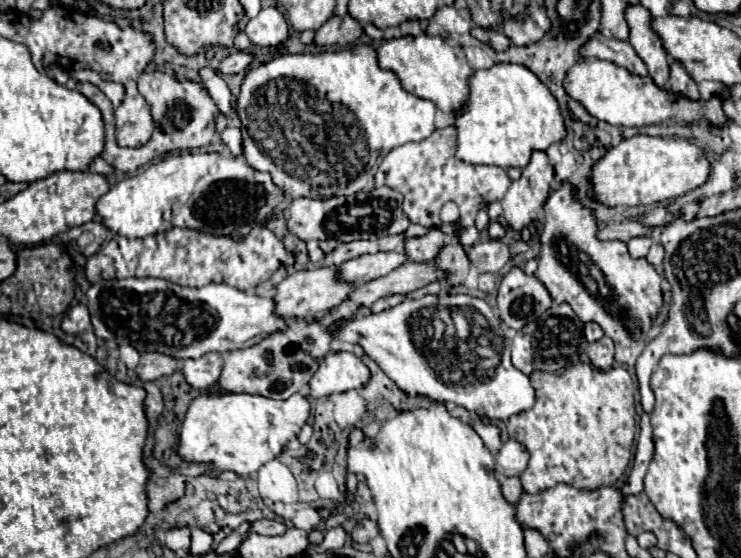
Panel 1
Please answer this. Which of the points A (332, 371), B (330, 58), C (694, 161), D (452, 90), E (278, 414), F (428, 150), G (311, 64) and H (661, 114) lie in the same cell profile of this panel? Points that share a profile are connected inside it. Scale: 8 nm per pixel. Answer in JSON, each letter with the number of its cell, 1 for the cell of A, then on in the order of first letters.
{"A":1,"B":2,"C":3,"D":4,"E":5,"F":6,"G":2,"H":7}

